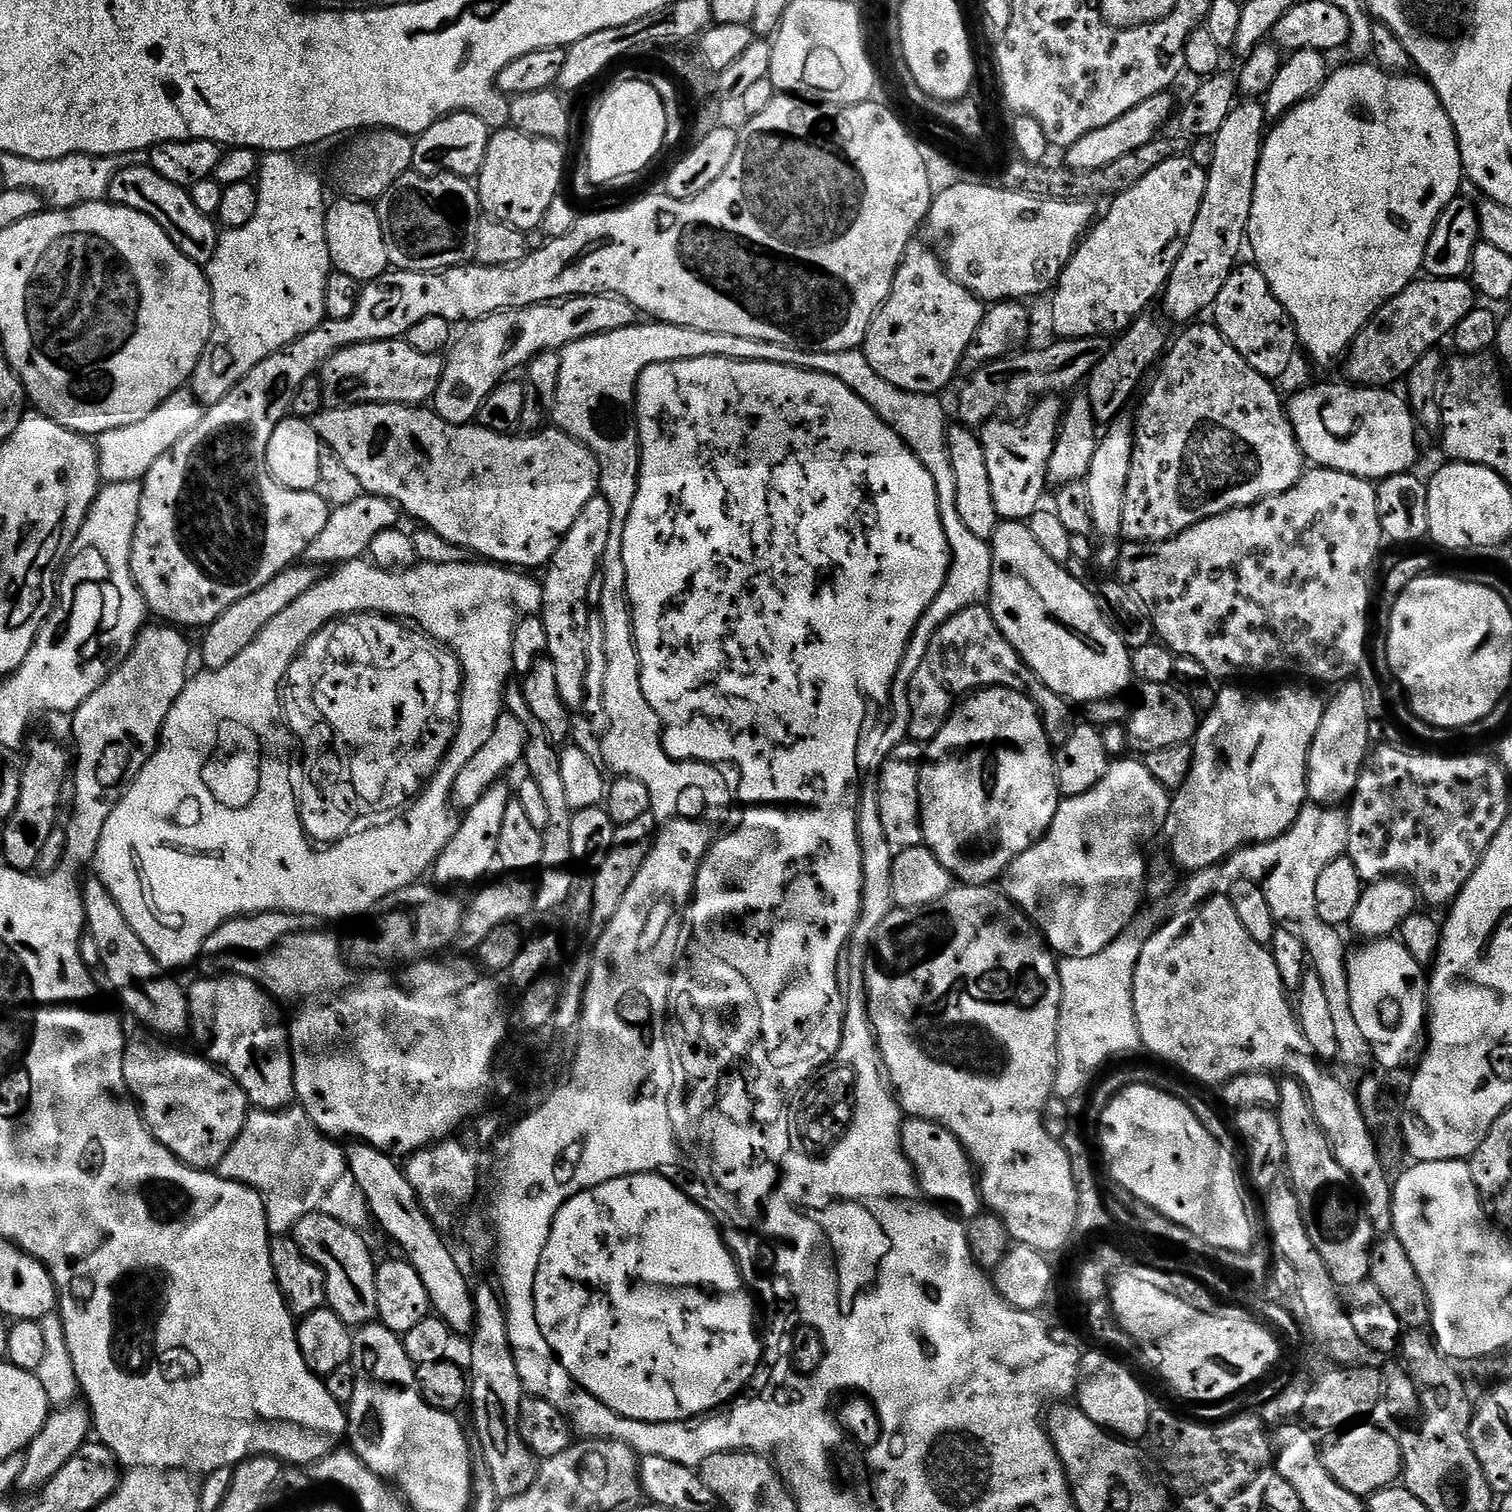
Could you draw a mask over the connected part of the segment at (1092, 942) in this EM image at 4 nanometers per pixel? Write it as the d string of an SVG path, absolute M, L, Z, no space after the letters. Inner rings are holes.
M1116 758L1111 761L1106 770L1106 774L1102 778L1102 782L1098 782L1098 786L1091 788L1086 794L1078 794L1061 799L1058 810L1054 814L1054 822L1050 822L1048 833L1044 838L1036 844L1030 845L1020 857L1008 867L1008 871L1002 877L1002 891L1016 907L1024 911L1024 915L1036 925L1041 936L1044 937L1049 948L1057 957L1063 958L1090 958L1090 954L1098 954L1098 950L1106 950L1106 946L1110 946L1110 942L1114 942L1114 938L1118 938L1118 934L1122 934L1122 930L1126 930L1126 926L1130 926L1130 922L1140 911L1142 901L1146 896L1146 860L1144 864L1144 843L1151 836L1160 836L1166 818L1168 817L1168 806L1170 803L1169 789L1162 787L1158 782L1158 778L1154 778L1154 774L1150 774L1150 770L1146 770L1146 766L1139 759L1128 760L1129 758Z

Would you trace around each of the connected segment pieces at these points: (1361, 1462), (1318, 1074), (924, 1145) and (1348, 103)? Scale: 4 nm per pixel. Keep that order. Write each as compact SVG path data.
M1357 1422L1343 1430L1333 1431L1325 1435L1320 1444L1320 1457L1326 1470L1330 1470L1330 1478L1334 1478L1338 1486L1350 1490L1350 1494L1361 1498L1393 1487L1401 1479L1404 1466L1399 1439L1368 1423L1372 1422Z
M1221 894L1210 898L1206 902L1199 904L1194 910L1190 910L1186 914L1178 914L1173 920L1166 924L1160 925L1156 932L1148 941L1146 946L1142 946L1142 958L1138 958L1138 966L1134 970L1134 990L1132 991L1132 1001L1134 1002L1134 1014L1138 1022L1138 1030L1140 1031L1140 1042L1145 1049L1149 1048L1154 1055L1160 1060L1165 1060L1168 1064L1173 1064L1176 1068L1181 1068L1188 1076L1193 1076L1196 1080L1201 1080L1204 1084L1217 1084L1223 1086L1229 1080L1233 1080L1236 1076L1245 1076L1247 1072L1263 1072L1265 1074L1283 1074L1284 1076L1292 1076L1299 1080L1300 1085L1306 1090L1308 1101L1312 1107L1314 1118L1318 1122L1318 1126L1326 1134L1326 1138L1330 1142L1330 1146L1334 1150L1334 1158L1338 1158L1338 1162L1342 1166L1342 1170L1346 1170L1346 1174L1350 1174L1350 1178L1356 1183L1356 1188L1360 1191L1360 1195L1364 1202L1364 1209L1372 1223L1373 1233L1388 1234L1392 1232L1392 1190L1393 1181L1388 1180L1388 1172L1386 1161L1380 1154L1379 1148L1376 1146L1376 1137L1371 1128L1368 1127L1365 1112L1360 1109L1360 1097L1355 1091L1352 1092L1339 1080L1336 1076L1331 1076L1327 1072L1325 1065L1313 1053L1308 1051L1308 1043L1302 1034L1300 1024L1296 1020L1296 1013L1293 1005L1290 1003L1290 996L1286 991L1282 978L1278 974L1278 966L1274 966L1274 958L1271 951L1265 945L1254 942L1254 938L1250 938L1250 934L1246 934L1246 929L1242 927L1242 922L1238 922L1238 914L1234 910L1234 906L1230 906L1227 895Z
M905 1119L900 1128L904 1157L912 1164L916 1182L929 1201L960 1218L979 1216L982 1211L978 1173L968 1152L948 1128L932 1120Z
M1372 62L1352 63L1356 64L1348 64L1337 72L1335 69L1315 96L1294 106L1294 110L1290 110L1267 129L1264 149L1258 162L1258 174L1254 182L1254 206L1250 206L1250 222L1246 237L1250 252L1252 248L1251 259L1256 267L1262 270L1262 274L1266 274L1266 282L1270 282L1270 290L1274 290L1278 302L1282 302L1282 306L1294 322L1297 341L1302 345L1308 360L1316 366L1332 364L1336 359L1339 361L1352 347L1354 338L1359 332L1367 324L1371 324L1377 310L1386 302L1390 302L1390 298L1402 294L1402 290L1406 290L1406 286L1410 286L1413 280L1421 275L1430 234L1444 212L1444 207L1461 195L1460 180L1465 179L1454 126L1438 94L1428 85L1427 80L1419 74L1385 72L1383 68Z

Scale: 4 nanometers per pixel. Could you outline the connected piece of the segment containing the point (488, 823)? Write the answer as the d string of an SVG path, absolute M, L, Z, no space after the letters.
M497 782L474 802L472 808L467 809L459 817L456 825L456 833L446 842L446 846L440 852L439 858L434 865L436 872L435 883L444 890L460 890L467 884L479 885L484 875L491 870L492 864L497 863L498 838L502 835L502 821L506 814L506 806L509 800L513 799L514 792L504 785L504 782Z

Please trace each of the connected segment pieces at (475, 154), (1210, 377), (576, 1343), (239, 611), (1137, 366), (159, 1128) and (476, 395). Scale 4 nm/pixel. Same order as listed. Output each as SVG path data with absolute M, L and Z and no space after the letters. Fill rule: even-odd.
M452 112L448 116L443 116L441 120L434 122L434 126L430 126L430 130L415 137L411 171L420 176L479 177L482 166L486 162L486 150L490 146L492 133L493 129L488 128L486 122L482 122L482 118L478 118L472 112Z
M1196 322L1191 326L1185 327L1184 332L1176 341L1171 341L1170 347L1167 349L1166 355L1159 361L1158 369L1160 373L1156 377L1151 377L1152 385L1148 388L1148 393L1144 396L1144 401L1140 404L1140 413L1135 413L1134 419L1136 422L1136 445L1134 446L1134 456L1132 458L1132 465L1130 466L1130 482L1126 482L1126 510L1122 510L1122 533L1129 541L1132 542L1151 542L1153 540L1169 540L1174 538L1178 534L1182 534L1190 526L1194 526L1198 522L1202 522L1208 518L1214 518L1215 516L1221 516L1226 514L1230 510L1235 508L1245 508L1251 504L1258 503L1262 498L1267 496L1273 496L1274 494L1282 494L1286 490L1290 490L1290 486L1294 486L1300 480L1300 477L1304 475L1306 471L1306 461L1304 458L1304 452L1298 446L1296 441L1296 435L1292 429L1292 423L1288 421L1288 409L1285 401L1282 398L1281 393L1278 391L1277 385L1273 381L1266 379L1262 374L1258 374L1258 370L1254 370L1254 366L1250 366L1246 362L1246 358L1242 358L1242 354L1238 354L1238 350L1234 350L1234 346L1230 346L1230 342L1226 342L1226 338L1219 330L1216 329L1215 323L1207 322L1208 324L1200 324L1204 322Z
M639 1172L636 1176L602 1182L602 1186L594 1186L570 1198L554 1218L550 1238L546 1238L546 1246L542 1250L542 1262L538 1262L538 1274L534 1278L538 1330L542 1330L542 1338L550 1342L550 1350L554 1350L564 1369L587 1392L594 1394L598 1402L610 1406L610 1410L619 1416L628 1412L628 1416L640 1416L640 1420L676 1420L676 1416L692 1416L692 1412L712 1408L712 1404L724 1406L724 1396L731 1397L732 1392L748 1380L748 1372L752 1372L752 1364L756 1364L756 1340L752 1340L752 1312L748 1312L748 1296L741 1291L728 1253L720 1247L720 1239L712 1224L708 1224L704 1212L688 1204L687 1191L671 1184L664 1176L667 1175Z
M293 566L280 572L265 588L254 590L254 594L246 594L246 598L234 602L234 606L230 606L226 614L208 625L203 633L204 641L200 644L200 656L204 659L205 669L221 668L226 666L226 662L234 662L234 658L238 658L238 654L242 654L242 650L246 650L246 646L250 646L250 642L254 642L258 634L262 634L262 630L266 630L266 626L270 626L270 622L274 622L274 618L282 614L282 610L286 610L286 606L294 606L294 602L298 602L302 594L315 589L317 569L312 566L300 567Z
M1141 318L1135 320L1134 323L1125 330L1125 332L1113 343L1112 349L1106 354L1106 358L1102 362L1098 362L1098 366L1094 366L1091 376L1086 381L1086 395L1094 418L1101 425L1106 426L1115 416L1121 415L1125 411L1124 408L1128 404L1128 399L1136 392L1136 387L1140 384L1140 379L1144 375L1149 375L1148 367L1155 365L1161 359L1162 353L1166 348L1166 340L1164 344L1164 332L1160 329L1160 324L1156 320L1148 320L1149 318Z
M160 1038L152 1040L129 1039L124 1045L124 1077L131 1095L138 1098L140 1115L144 1117L148 1129L156 1141L166 1146L189 1168L214 1170L220 1160L226 1158L226 1150L234 1146L236 1136L242 1134L246 1115L246 1097L241 1088L221 1072L214 1064L206 1062L200 1054L180 1056L176 1048L164 1048L165 1041Z
M599 292L593 296L574 296L567 300L562 300L559 302L549 302L546 304L535 304L529 308L505 308L503 312L495 312L489 316L482 317L481 320L471 321L467 325L468 328L464 333L459 333L458 339L451 345L450 351L447 353L446 359L444 361L444 369L442 370L442 378L438 382L436 387L436 393L432 395L430 404L434 409L436 415L441 416L446 422L451 424L470 424L476 420L476 415L478 410L482 406L482 402L490 393L492 393L497 386L507 377L509 374L515 373L512 372L515 368L523 369L527 365L529 360L538 355L540 352L554 352L557 350L562 350L567 344L572 344L575 340L581 340L582 338L590 338L591 336L597 336L598 334L606 334L607 332L613 332L614 330L622 330L623 328L631 328L633 324L637 323L638 313L635 306L629 302L626 298L621 296L616 296L613 292Z

